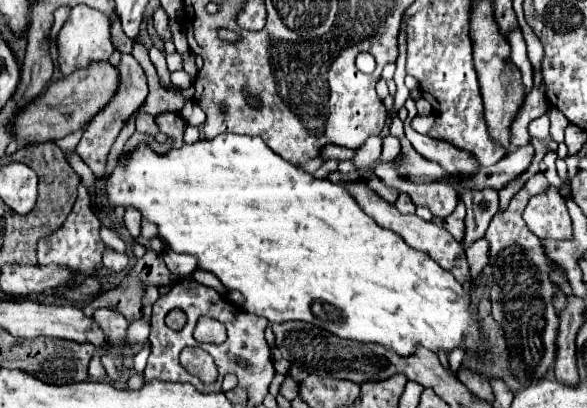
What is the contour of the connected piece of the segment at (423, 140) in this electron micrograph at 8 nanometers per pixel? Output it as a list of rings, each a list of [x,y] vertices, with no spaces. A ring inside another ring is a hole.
[[[410,97],[405,102],[404,107],[408,111],[408,117],[404,121],[404,133],[406,139],[412,143],[412,147],[426,157],[428,161],[436,161],[440,165],[444,165],[448,171],[462,171],[468,173],[468,169],[476,169],[476,161],[472,161],[472,157],[468,157],[468,153],[460,153],[460,149],[456,149],[454,145],[448,145],[444,141],[436,141],[430,139],[428,135],[420,135],[410,127],[412,117],[417,115],[415,101]]]

